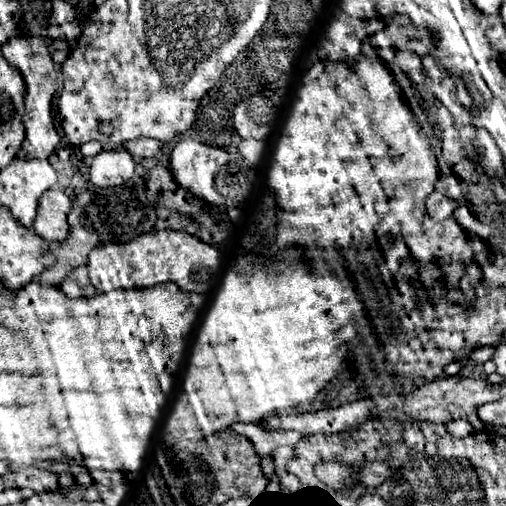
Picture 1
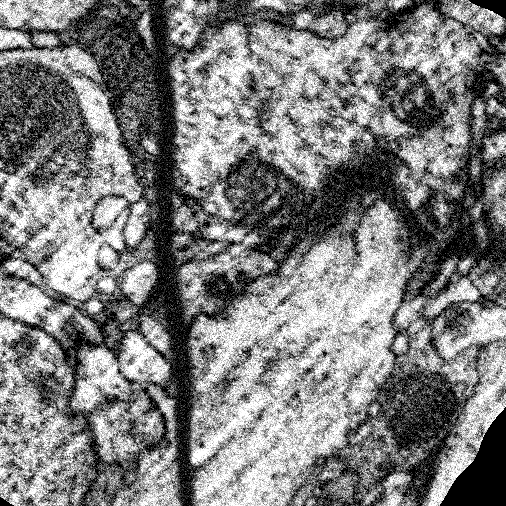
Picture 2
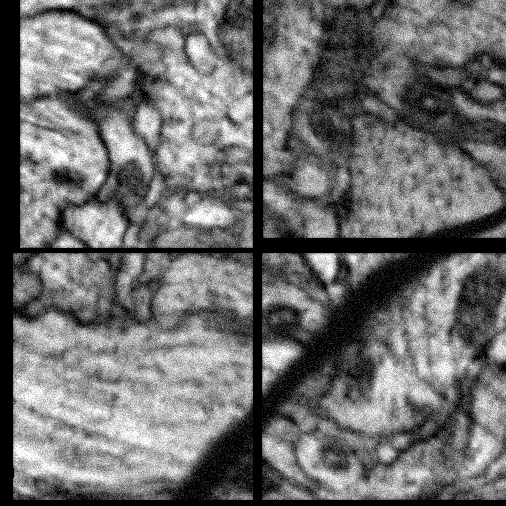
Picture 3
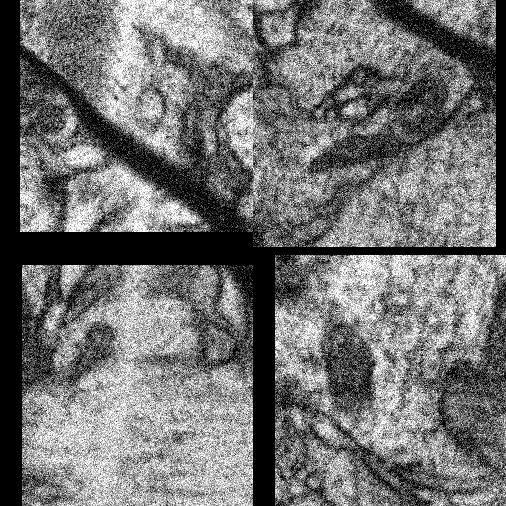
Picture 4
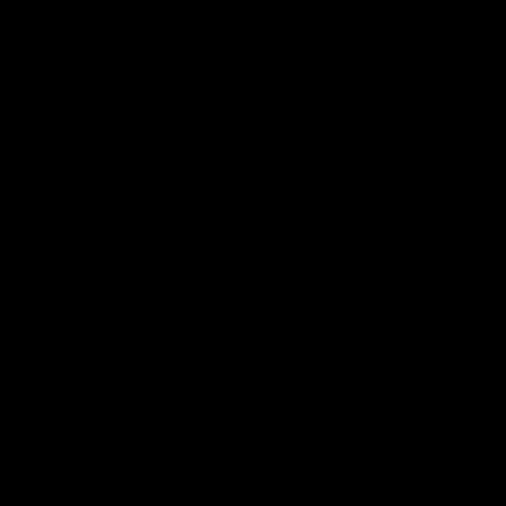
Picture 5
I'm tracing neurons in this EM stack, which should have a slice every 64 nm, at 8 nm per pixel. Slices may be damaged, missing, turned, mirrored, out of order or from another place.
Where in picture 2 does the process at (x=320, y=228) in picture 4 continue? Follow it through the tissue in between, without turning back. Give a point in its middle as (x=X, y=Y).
(x=334, y=24)

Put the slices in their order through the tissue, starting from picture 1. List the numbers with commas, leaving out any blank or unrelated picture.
1, 2, 4, 3

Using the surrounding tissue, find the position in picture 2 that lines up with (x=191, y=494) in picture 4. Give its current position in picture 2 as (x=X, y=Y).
(x=281, y=437)

